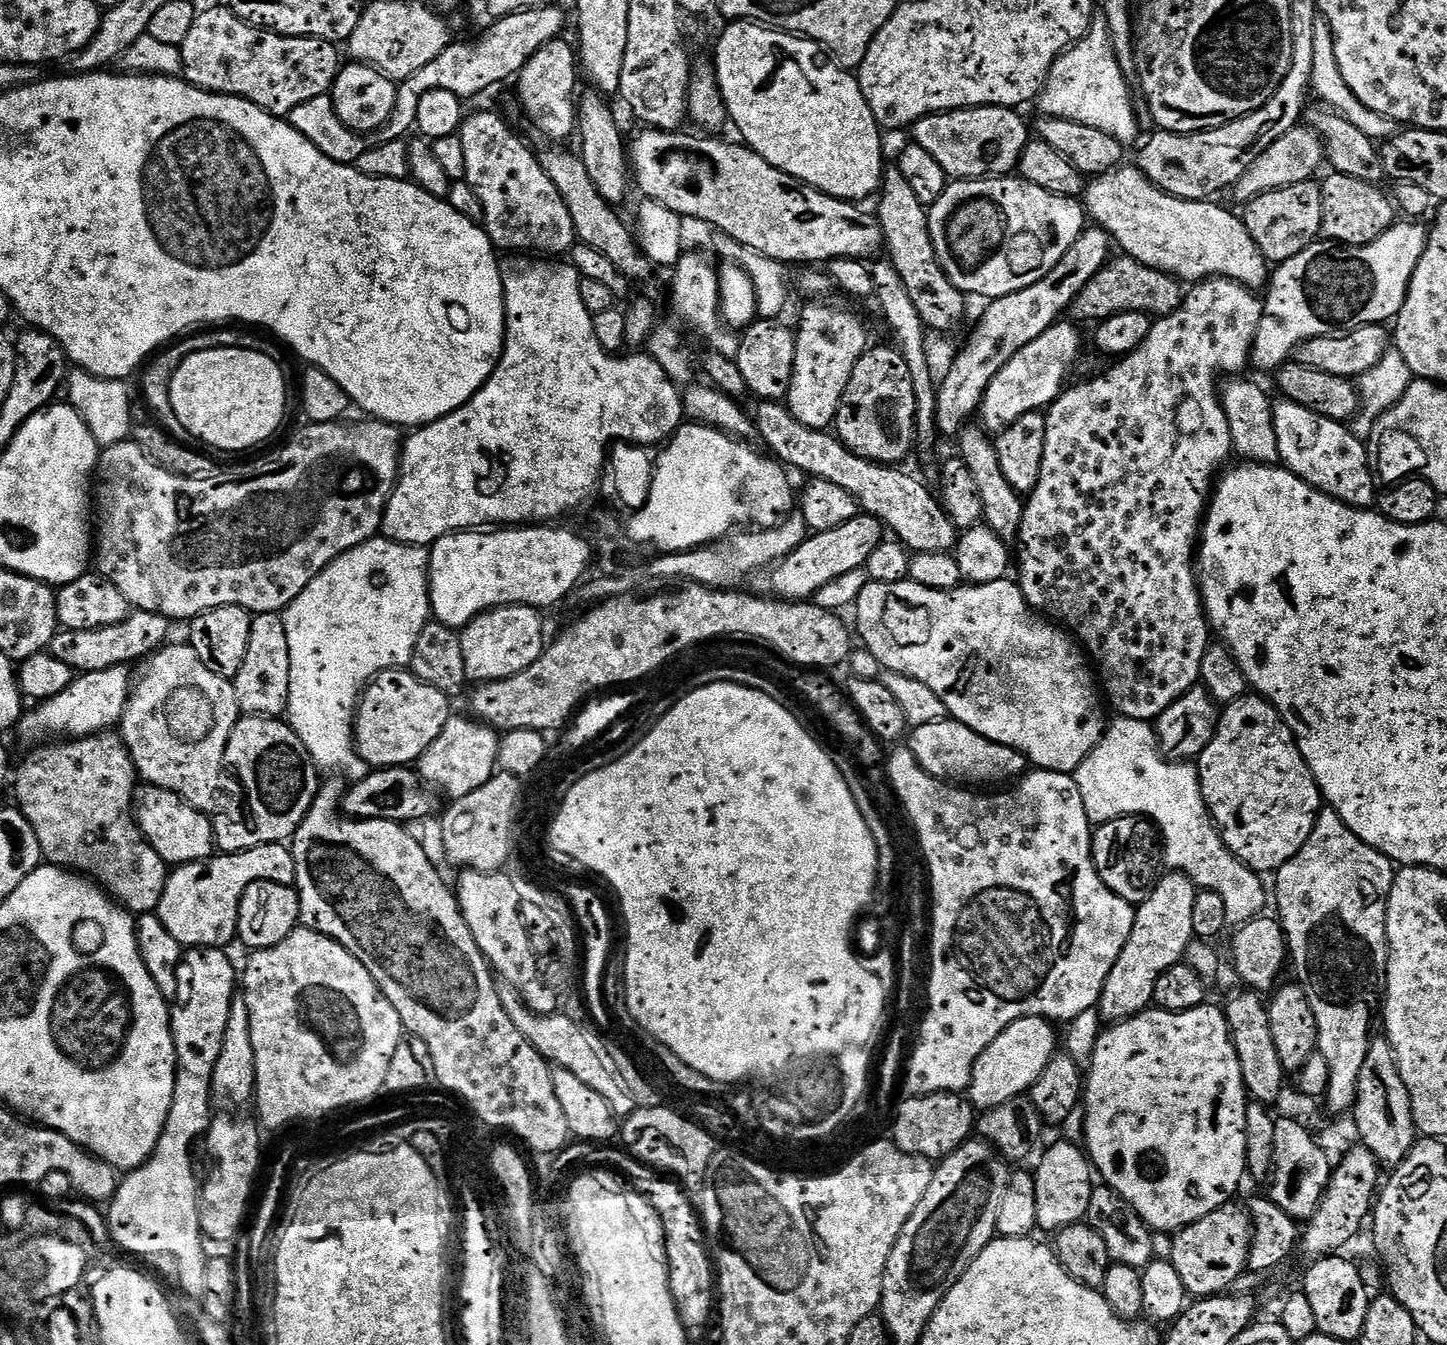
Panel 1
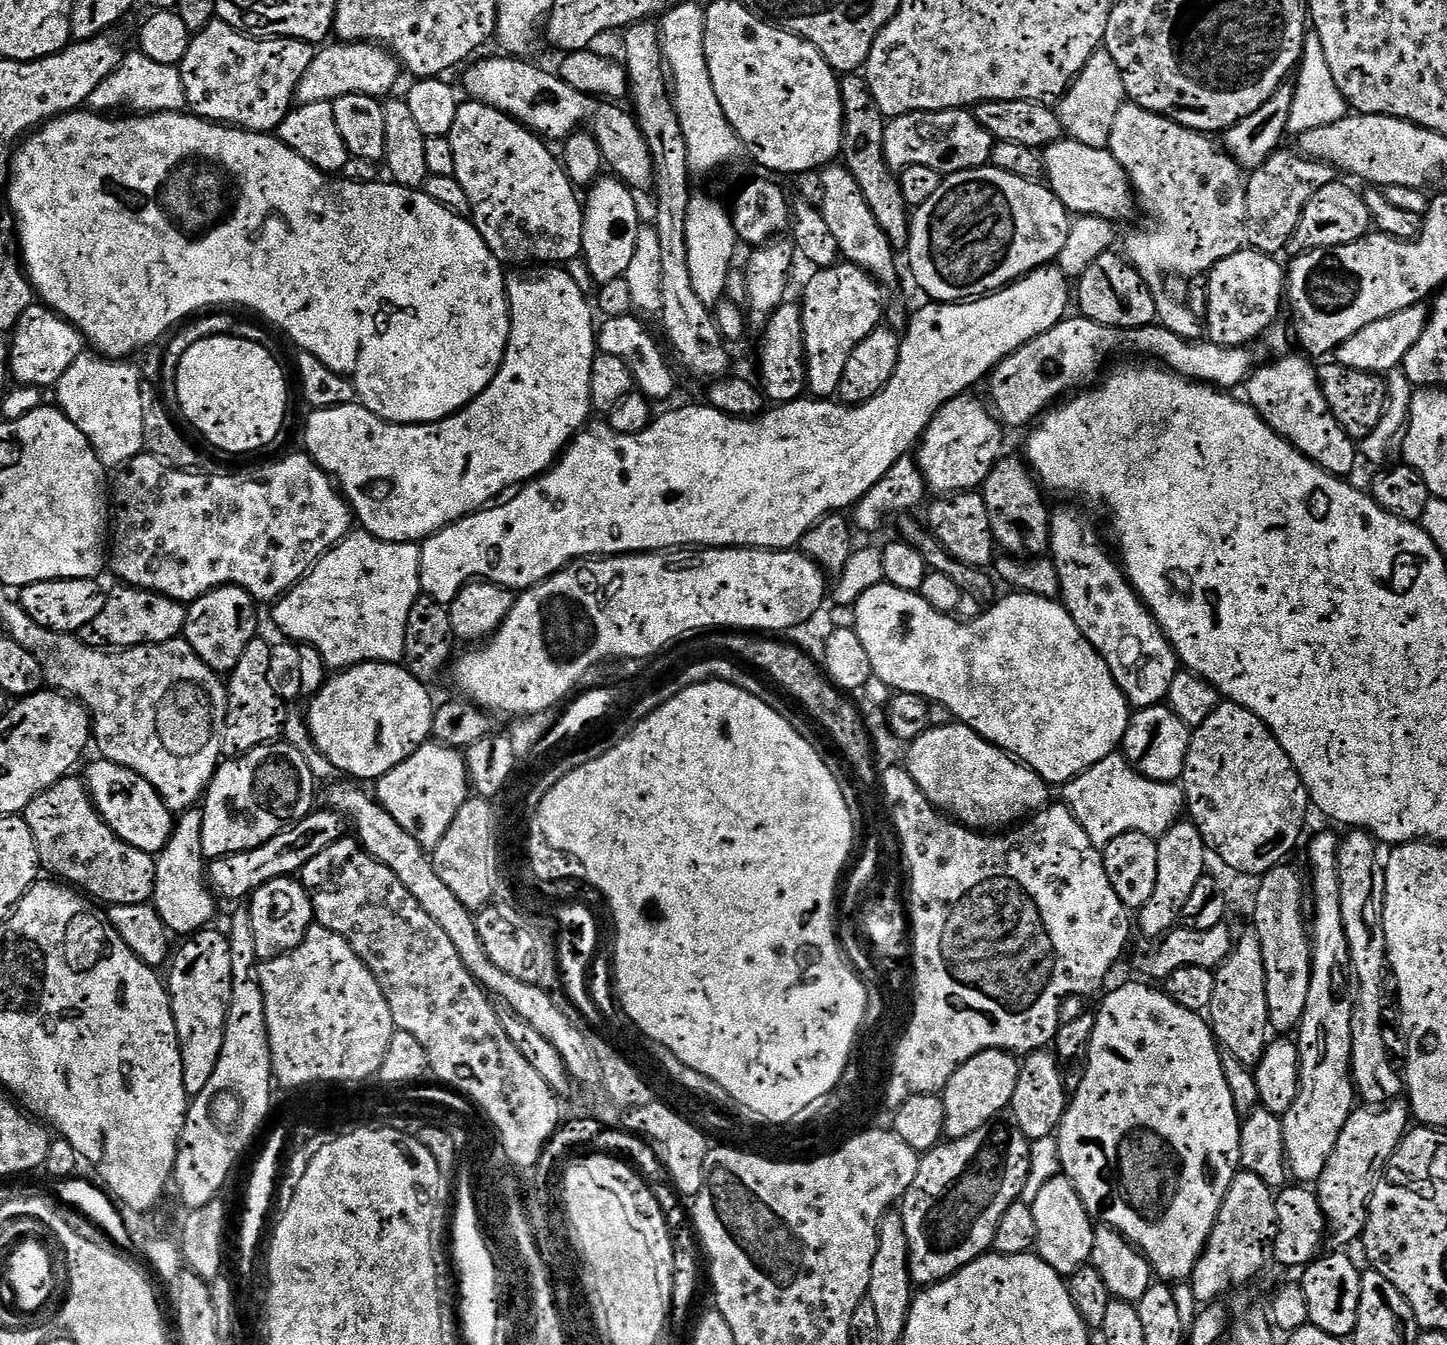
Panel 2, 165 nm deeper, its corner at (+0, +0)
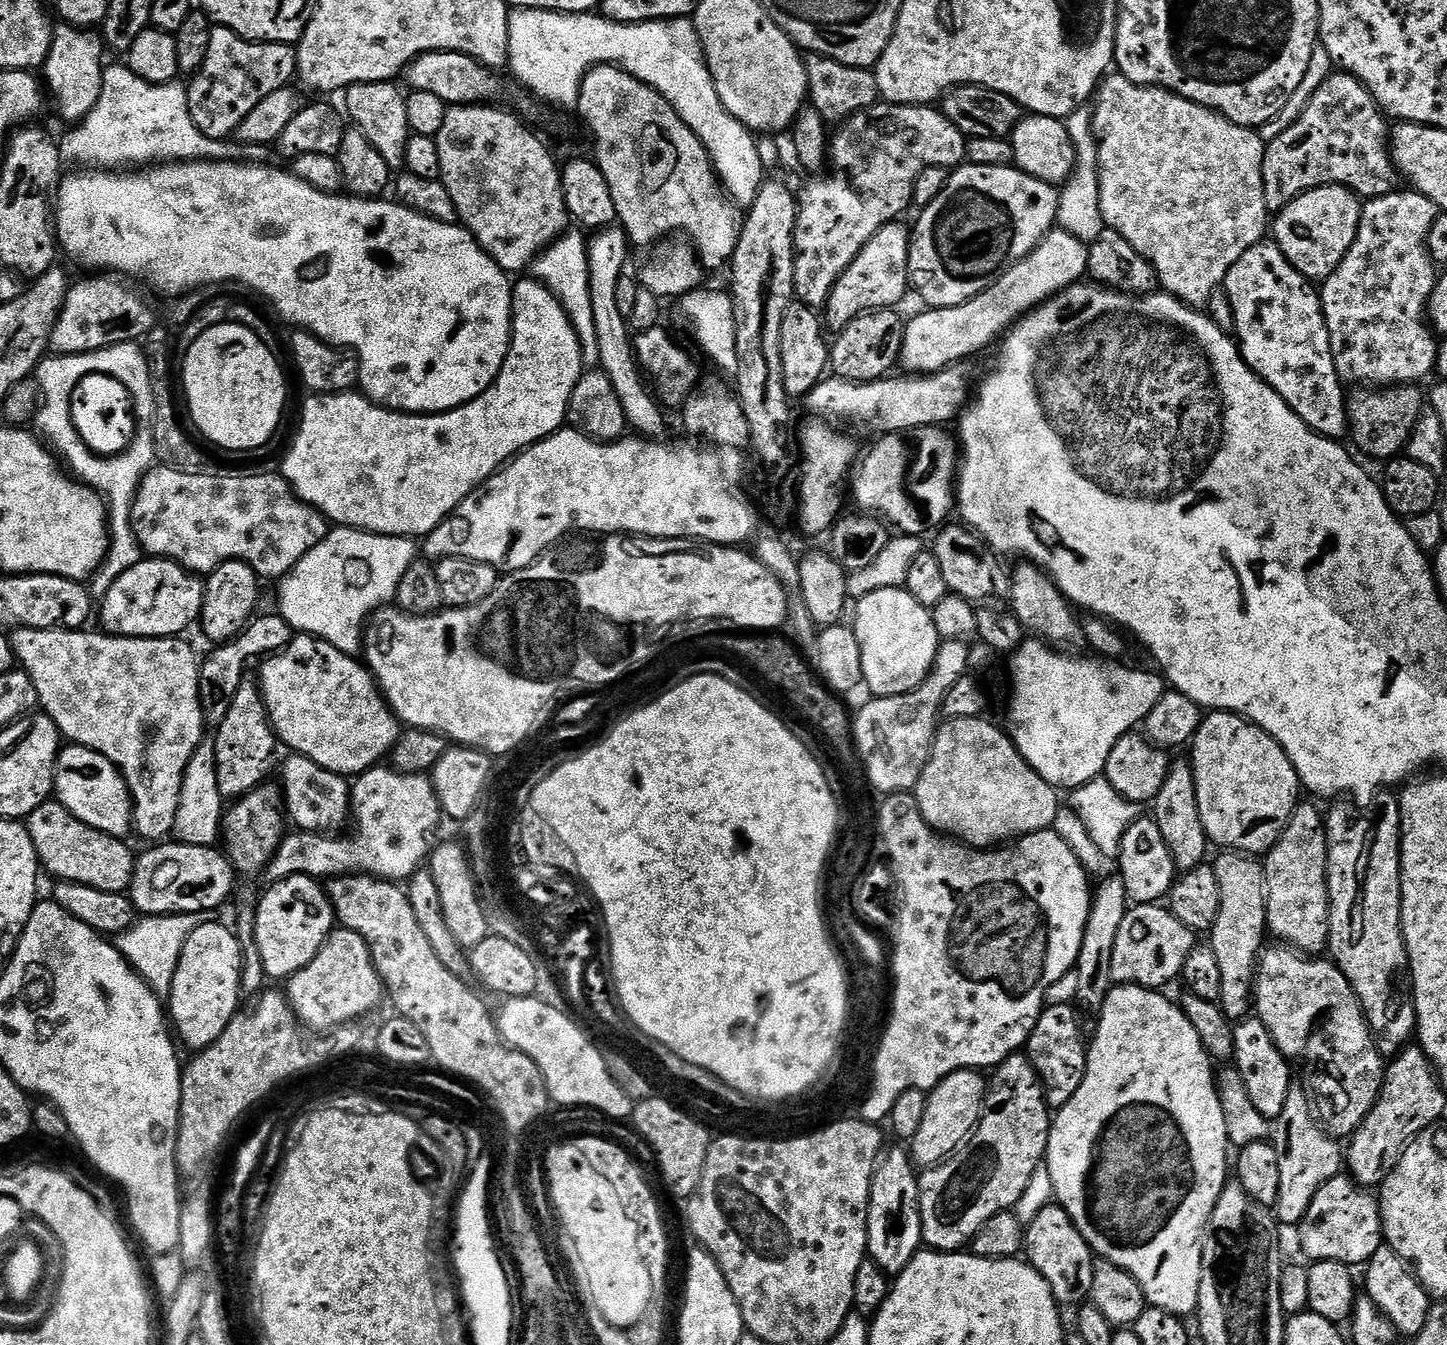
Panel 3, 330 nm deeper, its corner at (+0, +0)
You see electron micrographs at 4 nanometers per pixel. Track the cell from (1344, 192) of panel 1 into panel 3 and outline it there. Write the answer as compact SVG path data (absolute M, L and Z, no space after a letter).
M1326 184L1322 188L1311 188L1309 192L1303 192L1298 198L1291 200L1282 211L1275 213L1274 242L1280 247L1282 254L1290 262L1290 266L1294 266L1294 270L1304 275L1305 280L1323 282L1336 273L1336 268L1342 262L1342 258L1346 258L1358 234L1361 207L1361 197L1351 192L1350 189L1343 188L1341 184Z

